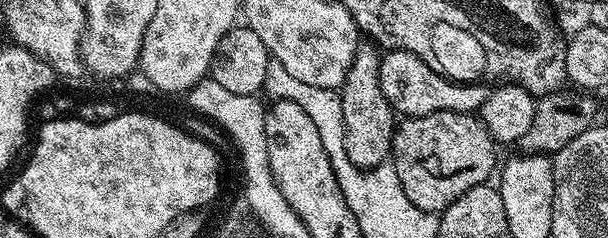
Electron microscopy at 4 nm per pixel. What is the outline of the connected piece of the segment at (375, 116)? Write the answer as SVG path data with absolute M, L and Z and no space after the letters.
M359 43L346 82L340 89L344 106L344 150L351 162L367 170L381 169L391 159L394 146L396 113L380 88L381 61L379 49L373 43Z

